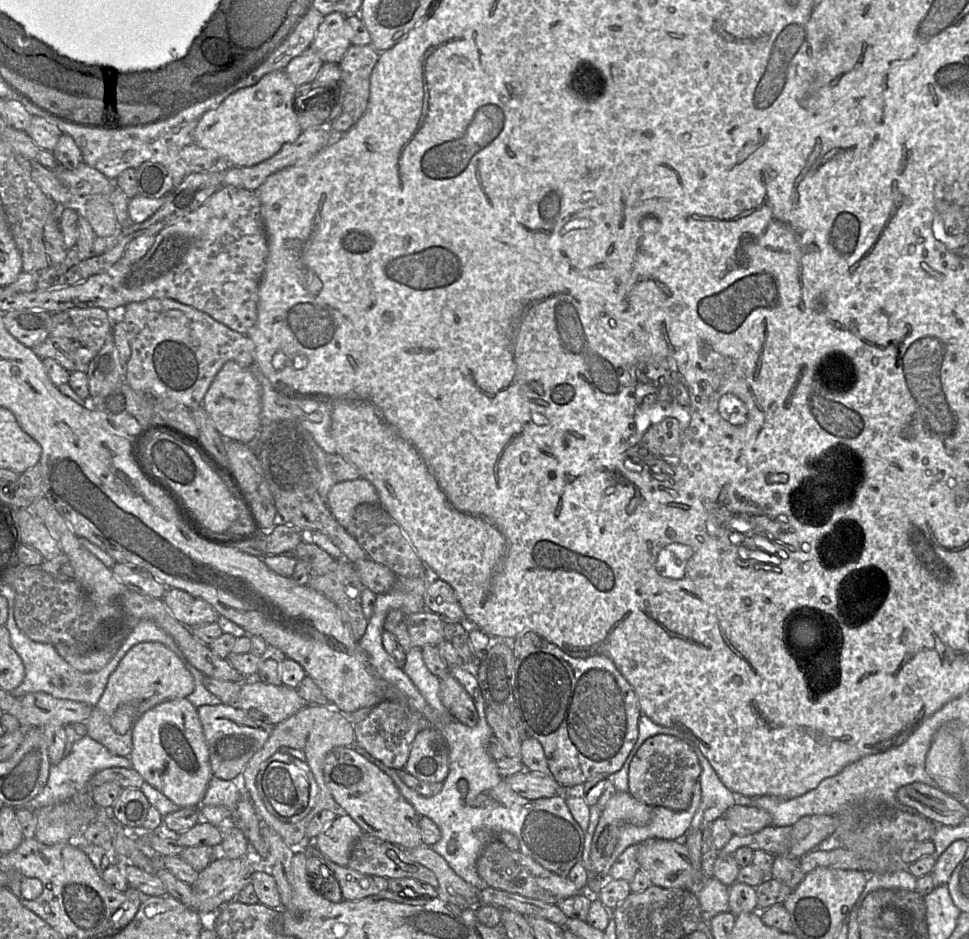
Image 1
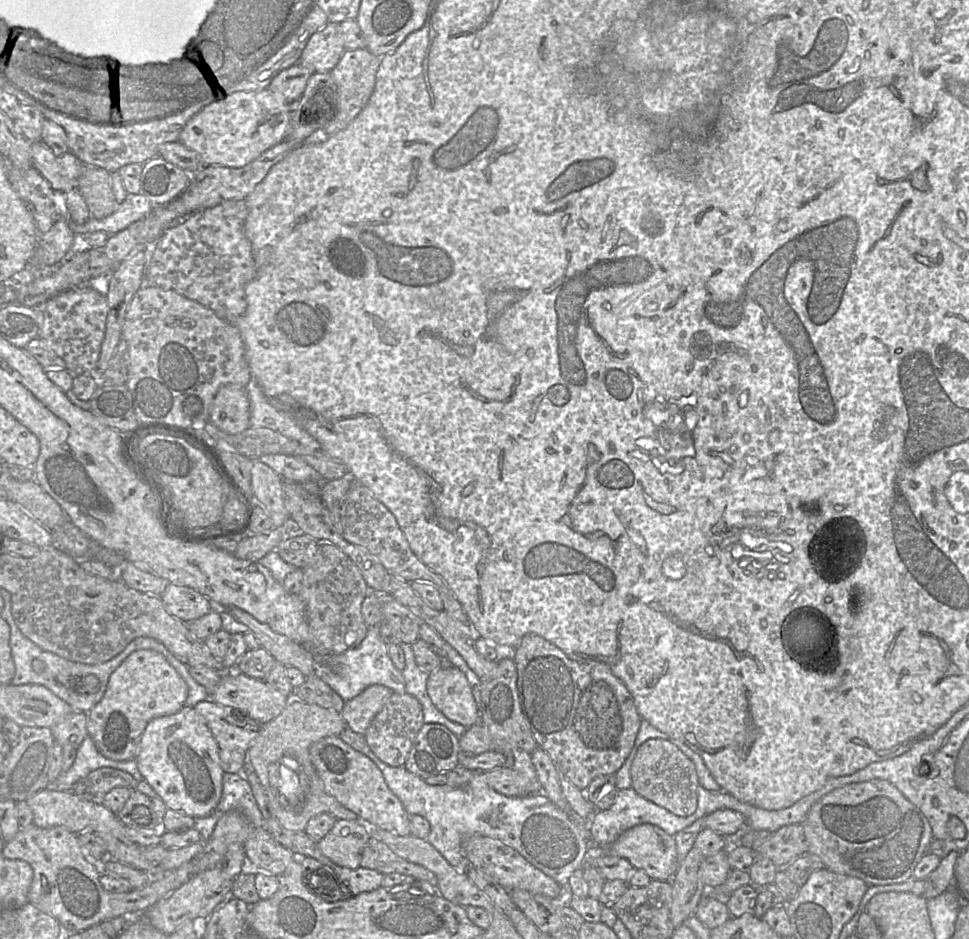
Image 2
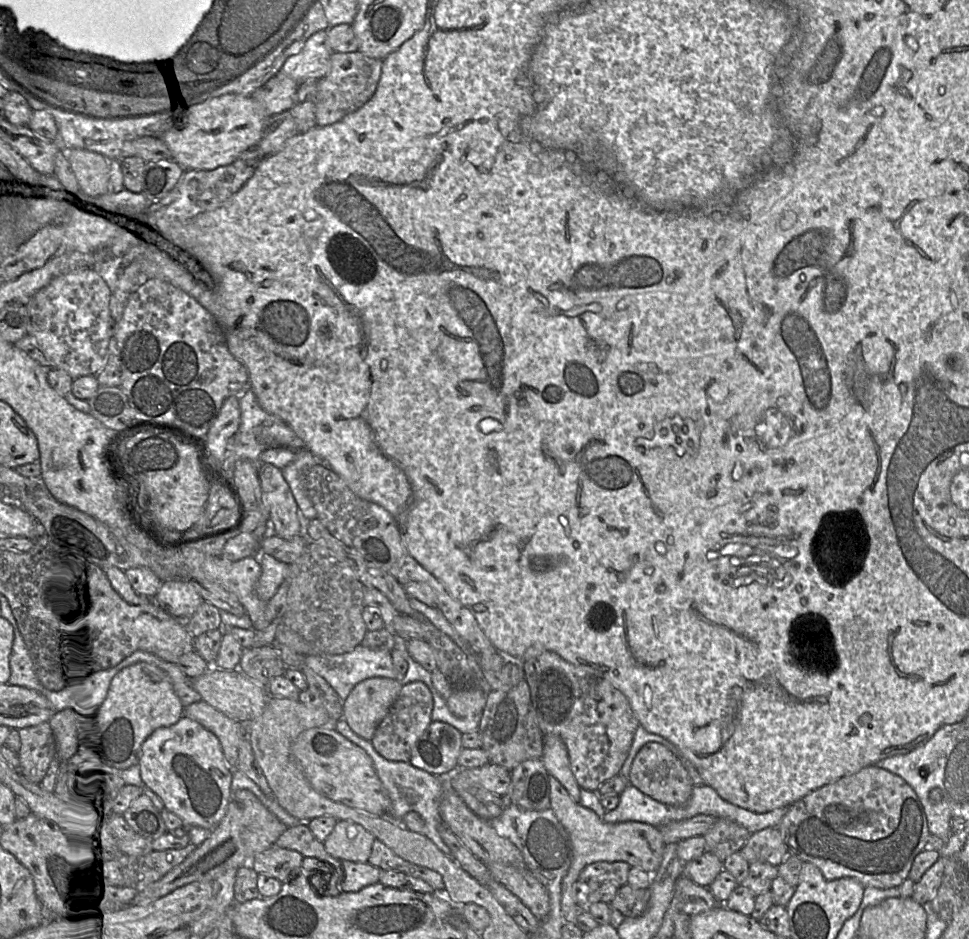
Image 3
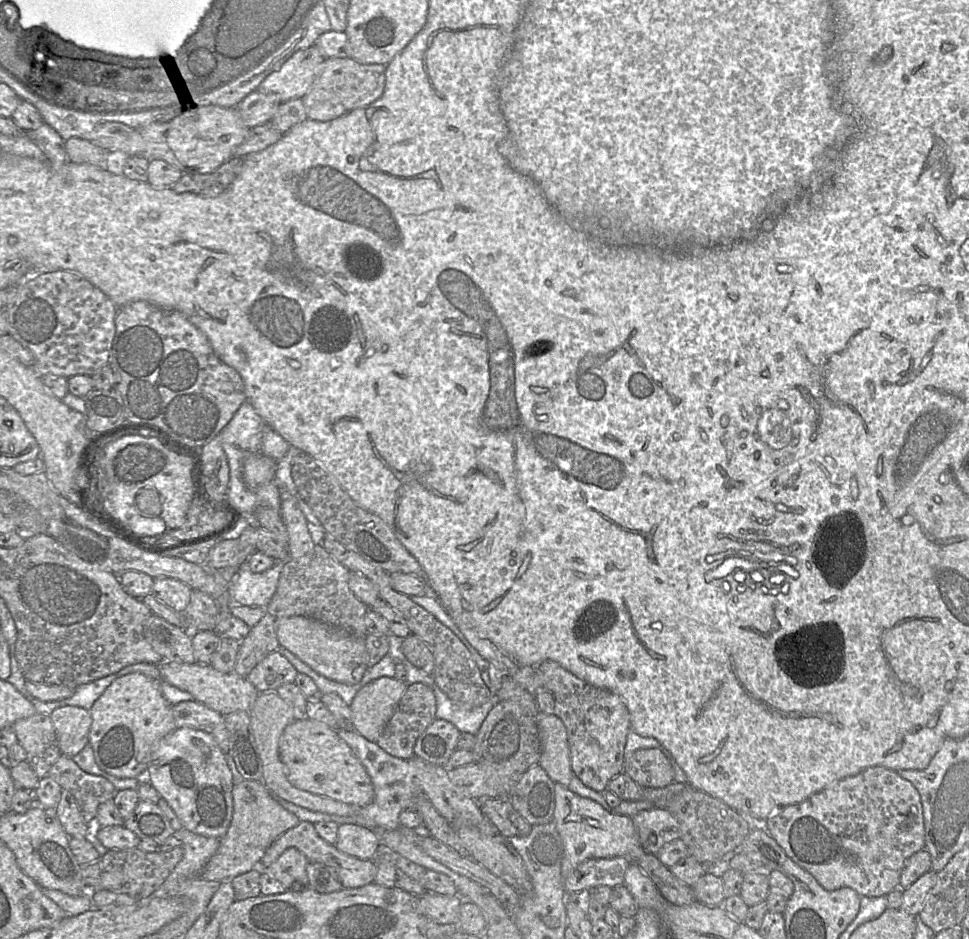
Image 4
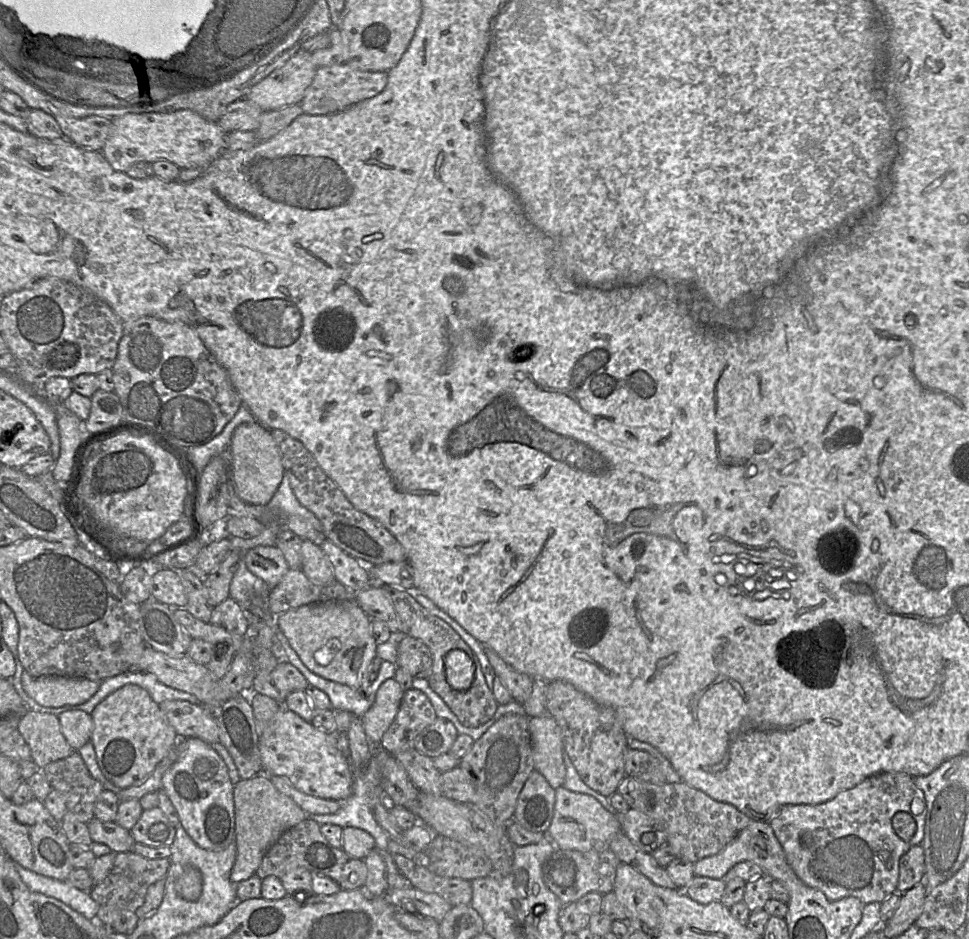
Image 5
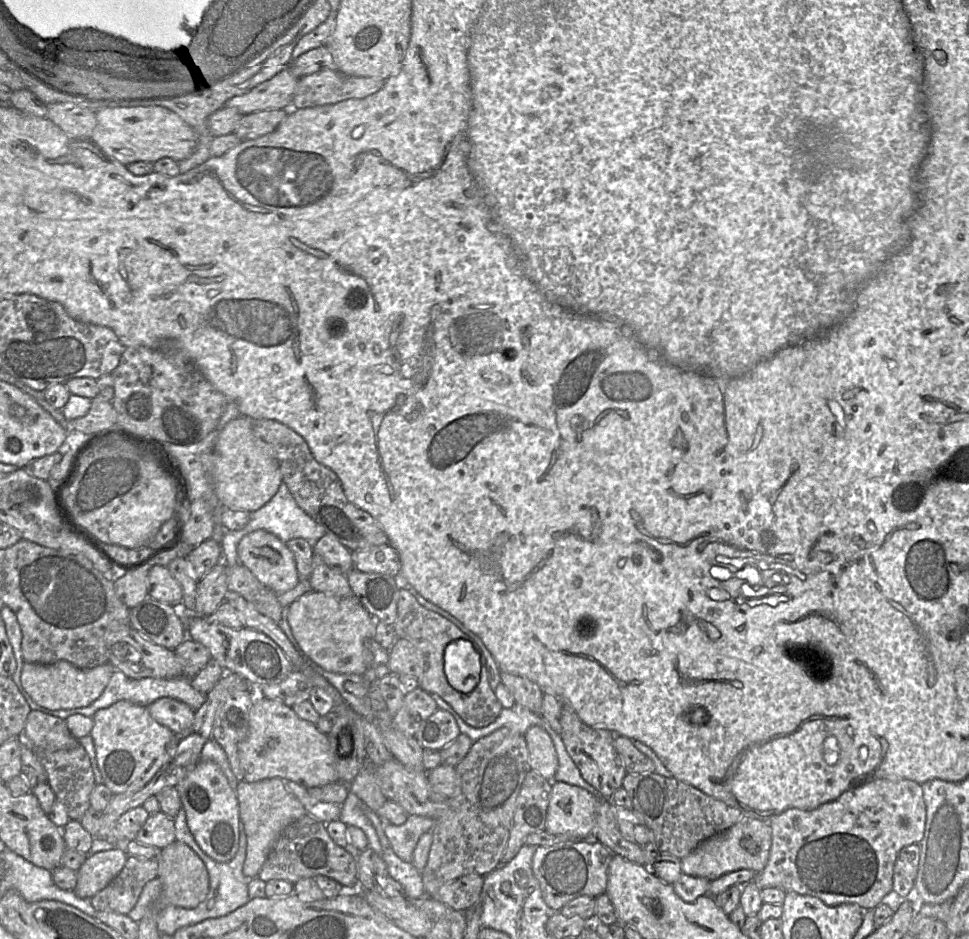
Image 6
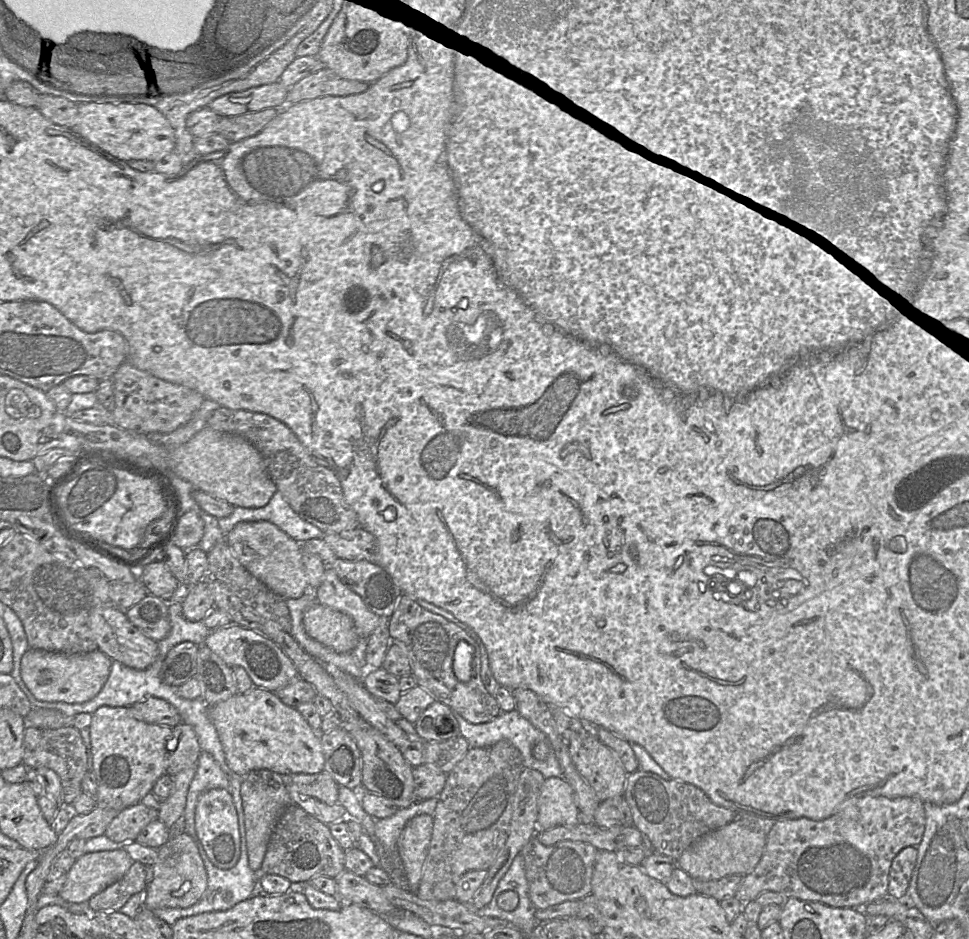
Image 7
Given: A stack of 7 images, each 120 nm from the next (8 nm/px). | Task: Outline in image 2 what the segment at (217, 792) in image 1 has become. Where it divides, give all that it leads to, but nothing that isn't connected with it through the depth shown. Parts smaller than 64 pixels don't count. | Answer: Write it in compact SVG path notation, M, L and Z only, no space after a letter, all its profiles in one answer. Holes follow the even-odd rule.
M224 773L222 796L216 811L221 813L239 811L253 826L264 828L264 819L251 786L242 774Z

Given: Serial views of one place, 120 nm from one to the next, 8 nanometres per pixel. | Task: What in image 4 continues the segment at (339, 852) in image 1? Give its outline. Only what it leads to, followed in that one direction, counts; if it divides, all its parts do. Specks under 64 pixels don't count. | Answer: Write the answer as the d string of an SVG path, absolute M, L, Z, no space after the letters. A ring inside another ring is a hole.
M341 824L335 847L350 856L373 860L379 846L378 835L368 828L355 824Z

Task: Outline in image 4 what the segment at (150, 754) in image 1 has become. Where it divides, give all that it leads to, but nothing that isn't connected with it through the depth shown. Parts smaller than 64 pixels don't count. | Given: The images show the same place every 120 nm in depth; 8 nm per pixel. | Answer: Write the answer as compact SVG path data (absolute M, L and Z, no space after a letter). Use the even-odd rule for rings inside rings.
M176 728L158 743L151 756L145 779L173 809L183 827L202 835L221 838L233 815L233 777L214 737L202 730Z

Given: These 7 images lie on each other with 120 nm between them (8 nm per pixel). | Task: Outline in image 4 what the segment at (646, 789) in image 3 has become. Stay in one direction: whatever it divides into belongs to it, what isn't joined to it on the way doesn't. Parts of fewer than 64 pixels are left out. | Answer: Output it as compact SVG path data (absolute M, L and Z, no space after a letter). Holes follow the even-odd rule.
M658 748L636 750L624 771L643 787L663 788L674 782L674 769L667 756Z

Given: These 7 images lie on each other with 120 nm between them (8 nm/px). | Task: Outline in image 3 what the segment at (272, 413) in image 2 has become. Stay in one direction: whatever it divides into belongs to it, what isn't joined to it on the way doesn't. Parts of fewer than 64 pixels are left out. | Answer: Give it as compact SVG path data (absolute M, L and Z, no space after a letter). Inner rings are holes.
M250 387L240 396L239 405L240 426L235 435L229 439L229 450L231 450L231 457L234 457L234 463L239 460L248 460L259 466L260 455L269 448L307 449L304 441L283 420L261 408Z

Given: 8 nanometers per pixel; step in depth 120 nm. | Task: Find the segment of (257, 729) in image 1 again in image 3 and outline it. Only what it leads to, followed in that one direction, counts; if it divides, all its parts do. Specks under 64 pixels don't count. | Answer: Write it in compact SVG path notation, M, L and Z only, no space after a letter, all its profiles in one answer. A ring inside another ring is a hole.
M203 699L184 707L183 715L212 732L220 741L229 768L237 769L239 743L247 736L247 725L228 717Z

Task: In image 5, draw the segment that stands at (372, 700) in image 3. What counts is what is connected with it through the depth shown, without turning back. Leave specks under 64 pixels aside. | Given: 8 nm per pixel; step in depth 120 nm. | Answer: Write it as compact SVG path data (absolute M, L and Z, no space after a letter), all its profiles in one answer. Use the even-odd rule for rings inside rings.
M395 677L384 681L376 692L375 701L361 717L365 733L372 745L379 745L385 731L394 721L405 690Z

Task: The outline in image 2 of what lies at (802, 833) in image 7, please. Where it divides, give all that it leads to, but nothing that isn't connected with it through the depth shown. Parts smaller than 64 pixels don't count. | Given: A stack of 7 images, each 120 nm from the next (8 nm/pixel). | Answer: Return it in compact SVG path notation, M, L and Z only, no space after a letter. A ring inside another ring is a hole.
M886 780L852 783L837 788L815 802L801 823L807 853L817 856L826 869L863 880L868 886L889 885L913 878L913 871L934 838L923 813Z

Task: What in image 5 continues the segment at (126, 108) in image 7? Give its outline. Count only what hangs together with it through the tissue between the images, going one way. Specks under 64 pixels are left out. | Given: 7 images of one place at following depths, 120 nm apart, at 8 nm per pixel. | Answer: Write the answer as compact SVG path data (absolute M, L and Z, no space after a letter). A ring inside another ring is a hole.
M187 109L168 113L128 113L111 120L113 131L101 151L114 170L125 173L137 162L159 160L168 160L180 169L206 169L221 156L228 134L217 122Z

